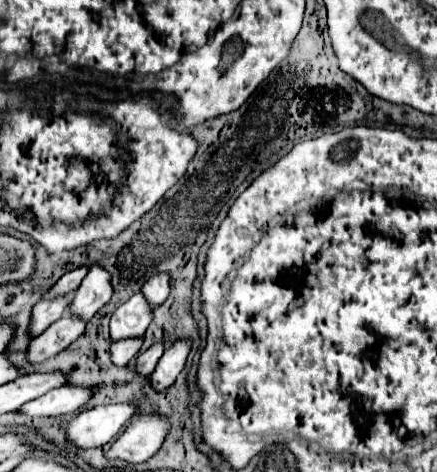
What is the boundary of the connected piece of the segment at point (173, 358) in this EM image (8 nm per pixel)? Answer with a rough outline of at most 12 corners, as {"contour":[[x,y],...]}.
{"contour":[[177,341],[149,375],[153,391],[169,389],[185,367],[189,341]]}

